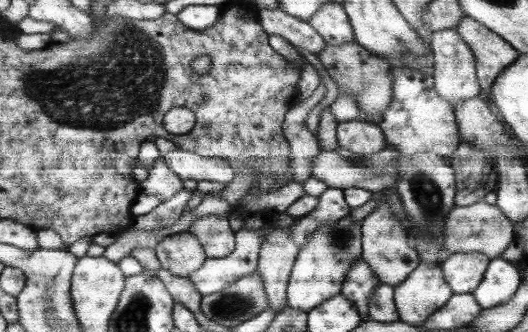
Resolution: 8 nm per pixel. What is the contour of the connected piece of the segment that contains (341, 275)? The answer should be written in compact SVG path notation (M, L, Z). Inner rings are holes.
M346 215L339 218L335 225L316 227L311 232L308 242L299 249L298 258L288 281L287 306L308 312L342 292L347 272L357 258L361 257L361 221L355 221L350 215Z

